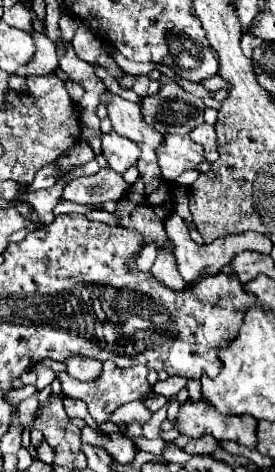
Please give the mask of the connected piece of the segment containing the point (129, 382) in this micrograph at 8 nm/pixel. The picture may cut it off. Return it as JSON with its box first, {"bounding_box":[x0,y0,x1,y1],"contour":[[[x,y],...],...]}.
{"bounding_box":[57,360,151,424],"contour":[[[113,360],[103,362],[103,372],[95,382],[79,382],[75,378],[71,378],[67,372],[57,374],[57,378],[61,380],[63,386],[63,394],[69,398],[79,398],[83,402],[87,402],[89,414],[93,416],[93,420],[97,424],[107,422],[111,412],[117,410],[119,406],[131,402],[131,400],[141,400],[143,394],[147,394],[151,390],[151,384],[147,382],[147,366],[131,366],[131,368],[119,368]]]}

